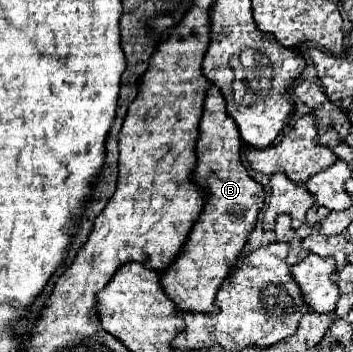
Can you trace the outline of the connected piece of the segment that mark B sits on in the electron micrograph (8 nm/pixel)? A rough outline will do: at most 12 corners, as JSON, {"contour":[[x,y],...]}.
{"contour":[[217,86],[193,182],[205,206],[161,286],[209,314],[265,202]]}

